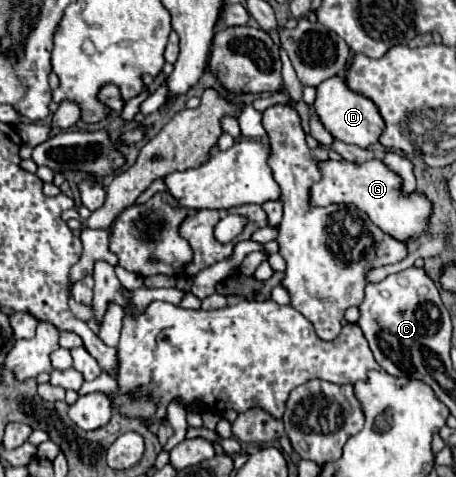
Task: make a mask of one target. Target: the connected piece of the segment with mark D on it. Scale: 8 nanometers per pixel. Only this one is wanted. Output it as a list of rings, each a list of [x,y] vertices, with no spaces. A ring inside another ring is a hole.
[[[347,67],[339,75],[319,83],[317,99],[315,99],[315,103],[311,107],[315,109],[315,113],[321,119],[323,127],[335,139],[339,139],[343,143],[359,145],[363,149],[367,149],[369,145],[377,143],[379,135],[385,129],[383,117],[379,115],[379,109],[375,107],[375,103],[371,103],[371,99],[367,99],[365,95],[359,95],[357,91],[351,91],[351,87],[347,87]]]

